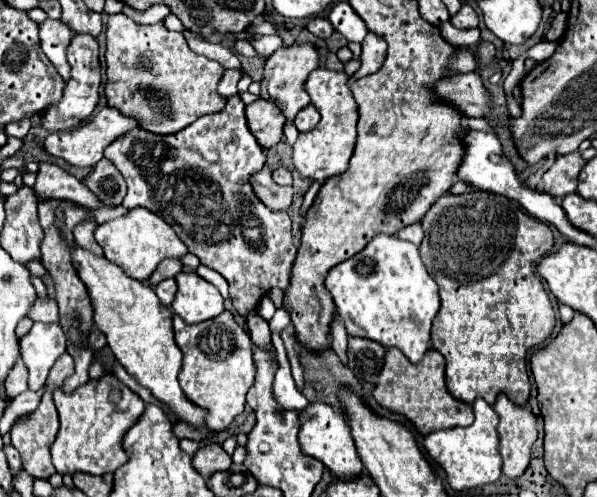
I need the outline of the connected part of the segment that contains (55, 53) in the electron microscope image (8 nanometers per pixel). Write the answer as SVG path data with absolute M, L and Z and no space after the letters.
M44 20L40 26L40 46L48 60L54 64L58 74L68 80L70 66L66 62L66 48L72 40L72 30L60 20Z

